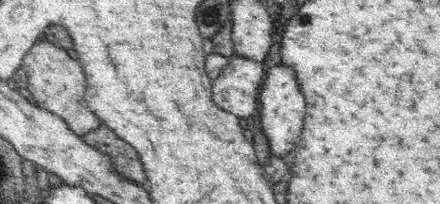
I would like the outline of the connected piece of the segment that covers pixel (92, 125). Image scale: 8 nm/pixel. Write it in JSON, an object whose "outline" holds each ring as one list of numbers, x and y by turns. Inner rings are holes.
{"outline":[[38,40,24,56,22,66,27,73,28,91,36,106,62,118,80,137,102,127,99,117,86,102,87,85,82,66,64,48,47,40]]}

